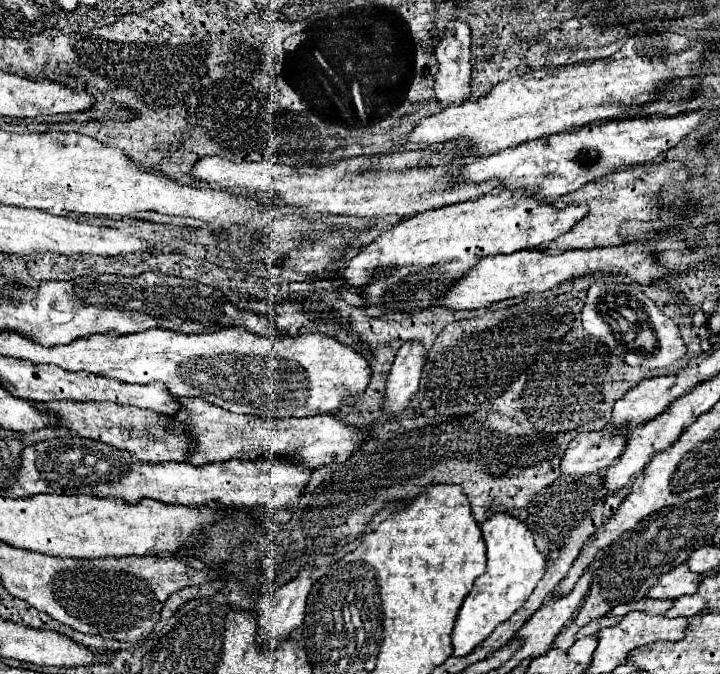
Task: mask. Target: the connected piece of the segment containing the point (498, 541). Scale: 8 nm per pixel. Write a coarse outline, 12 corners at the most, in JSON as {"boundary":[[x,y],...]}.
{"boundary":[[518,517],[482,525],[486,573],[452,631],[468,655],[510,619],[544,575],[544,555]]}

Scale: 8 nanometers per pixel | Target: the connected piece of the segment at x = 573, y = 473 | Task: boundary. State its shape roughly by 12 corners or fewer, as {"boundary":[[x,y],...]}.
{"boundary":[[606,431],[572,439],[560,477],[606,471],[622,453],[626,435]]}

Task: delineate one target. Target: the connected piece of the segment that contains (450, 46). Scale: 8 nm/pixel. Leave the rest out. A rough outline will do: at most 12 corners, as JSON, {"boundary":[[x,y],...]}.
{"boundary":[[448,21],[434,47],[434,93],[446,105],[470,93],[470,27]]}

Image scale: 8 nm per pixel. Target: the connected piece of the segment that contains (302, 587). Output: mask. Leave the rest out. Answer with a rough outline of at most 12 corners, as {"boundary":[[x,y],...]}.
{"boundary":[[314,565],[258,601],[258,641],[278,649],[304,621]]}

